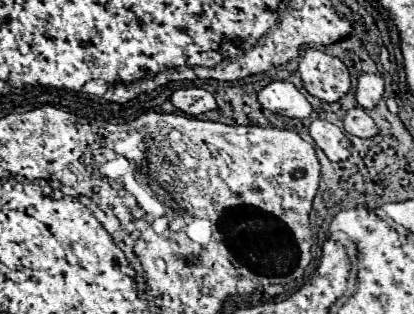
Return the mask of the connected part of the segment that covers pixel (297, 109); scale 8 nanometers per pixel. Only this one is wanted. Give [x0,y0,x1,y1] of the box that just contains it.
[258,80,312,118]

